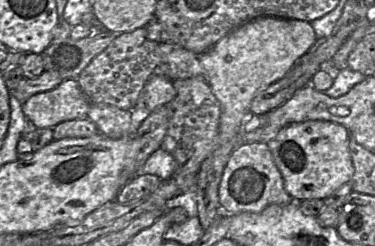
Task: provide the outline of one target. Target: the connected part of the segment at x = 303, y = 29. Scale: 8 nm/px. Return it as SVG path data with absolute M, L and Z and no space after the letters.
M261 16L249 20L233 29L206 52L199 55L200 63L204 69L204 77L221 108L217 144L210 155L202 162L196 175L196 186L193 192L197 205L197 217L204 230L207 230L213 224L221 212L218 195L219 185L229 157L234 150L243 145L243 132L245 132L243 131L243 124L246 118L249 114L250 116L255 115L250 112L252 100L258 93L282 79L290 71L295 62L309 51L316 39L315 31L310 22Z

